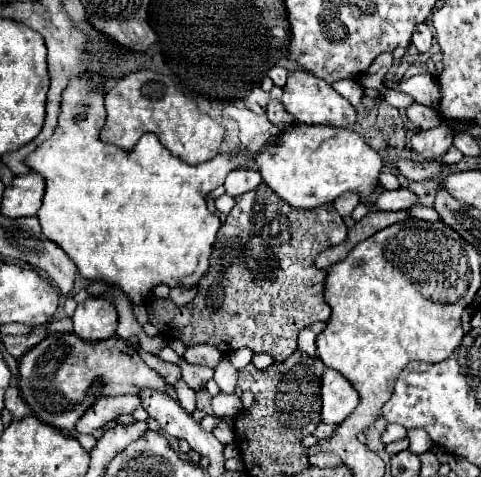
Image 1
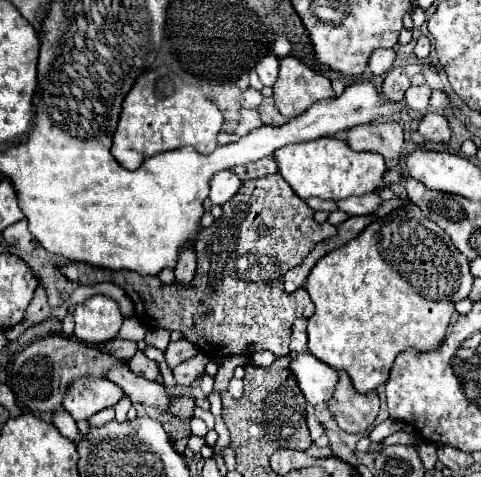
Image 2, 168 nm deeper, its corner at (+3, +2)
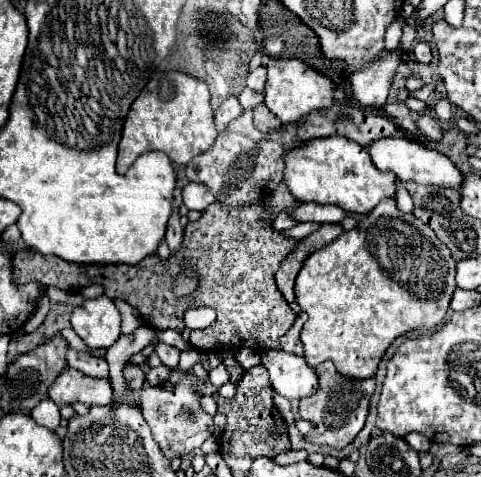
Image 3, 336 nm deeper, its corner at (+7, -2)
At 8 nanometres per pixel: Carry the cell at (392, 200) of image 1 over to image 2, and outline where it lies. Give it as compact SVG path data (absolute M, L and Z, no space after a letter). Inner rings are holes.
M369 193L365 197L347 197L337 201L337 209L347 215L369 215L381 205L381 199L377 193Z

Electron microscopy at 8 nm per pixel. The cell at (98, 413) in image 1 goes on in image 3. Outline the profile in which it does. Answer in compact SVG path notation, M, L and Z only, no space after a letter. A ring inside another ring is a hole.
M69 367L49 387L49 397L59 407L73 403L83 403L87 407L93 407L93 405L109 405L113 401L113 389L109 381L87 377L81 371Z

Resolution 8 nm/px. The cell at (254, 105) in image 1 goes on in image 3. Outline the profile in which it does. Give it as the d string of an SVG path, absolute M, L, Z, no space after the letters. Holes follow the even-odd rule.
M229 97L229 99L223 101L223 103L217 107L217 111L215 111L215 125L217 125L217 129L223 131L223 127L225 127L227 123L231 123L235 117L239 117L241 113L243 113L243 107L241 107L239 99L237 99L237 97Z

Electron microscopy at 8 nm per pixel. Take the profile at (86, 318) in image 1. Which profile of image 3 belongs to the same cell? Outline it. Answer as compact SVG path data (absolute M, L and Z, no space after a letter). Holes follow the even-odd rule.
M107 295L83 301L83 305L75 307L71 315L75 333L87 343L89 349L111 347L121 335L119 323L119 311Z

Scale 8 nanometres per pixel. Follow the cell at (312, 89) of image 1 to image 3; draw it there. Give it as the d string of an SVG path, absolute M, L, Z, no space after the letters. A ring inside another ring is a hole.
M269 59L267 63L267 83L265 83L265 105L283 123L295 123L311 111L323 109L333 103L333 81L319 71L311 69L299 59Z

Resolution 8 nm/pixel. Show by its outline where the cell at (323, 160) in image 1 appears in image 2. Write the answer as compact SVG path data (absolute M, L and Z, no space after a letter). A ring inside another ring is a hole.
M319 137L307 143L285 145L277 149L275 157L279 163L279 173L301 199L319 197L339 201L351 195L375 193L385 185L383 175L387 167L379 153L353 151L345 141L339 141L335 137Z

